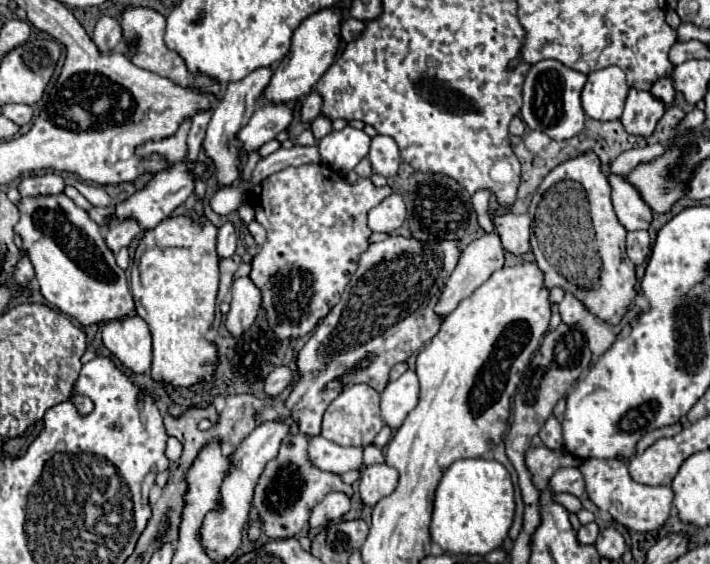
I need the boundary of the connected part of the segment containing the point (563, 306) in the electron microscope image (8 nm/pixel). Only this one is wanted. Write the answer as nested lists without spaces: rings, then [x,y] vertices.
[[[566,293],[564,295],[564,299],[562,299],[562,303],[560,303],[560,315],[562,315],[562,321],[564,323],[578,323],[578,321],[582,321],[586,315],[588,315],[590,311],[586,309],[586,305],[578,299],[578,297],[574,297],[572,293]]]

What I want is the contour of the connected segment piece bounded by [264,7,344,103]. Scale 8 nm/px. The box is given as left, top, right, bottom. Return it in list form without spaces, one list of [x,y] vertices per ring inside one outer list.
[[[322,9],[308,19],[304,19],[298,29],[292,35],[292,47],[288,55],[278,63],[272,81],[264,89],[264,97],[274,103],[288,103],[288,101],[300,101],[304,95],[312,91],[316,81],[328,71],[332,65],[334,55],[340,47],[340,23],[342,23],[344,11],[342,9]]]

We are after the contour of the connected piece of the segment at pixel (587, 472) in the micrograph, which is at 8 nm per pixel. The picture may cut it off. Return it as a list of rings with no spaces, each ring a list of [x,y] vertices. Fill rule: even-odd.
[[[596,457],[584,459],[580,471],[586,479],[586,491],[592,503],[598,509],[608,511],[614,517],[614,521],[618,521],[620,525],[646,533],[662,527],[664,521],[670,517],[670,509],[674,501],[672,487],[668,485],[650,487],[632,481],[632,477],[628,475],[628,467],[622,459],[596,459]]]

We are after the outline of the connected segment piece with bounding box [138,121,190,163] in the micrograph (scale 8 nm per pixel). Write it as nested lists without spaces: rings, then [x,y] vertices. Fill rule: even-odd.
[[[184,121],[180,125],[180,129],[176,131],[176,135],[160,139],[160,141],[144,143],[142,147],[138,147],[138,157],[146,157],[150,153],[160,153],[170,163],[182,161],[184,155],[186,155],[186,135],[188,135],[188,129],[190,129],[190,121]]]

